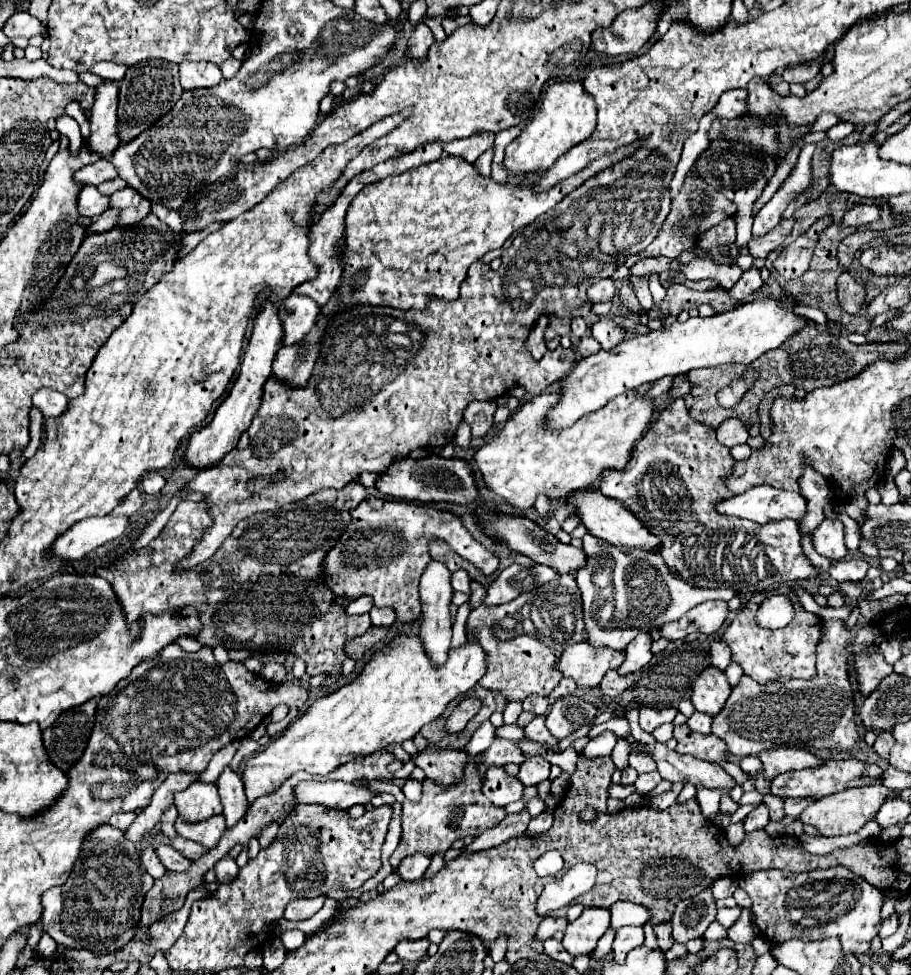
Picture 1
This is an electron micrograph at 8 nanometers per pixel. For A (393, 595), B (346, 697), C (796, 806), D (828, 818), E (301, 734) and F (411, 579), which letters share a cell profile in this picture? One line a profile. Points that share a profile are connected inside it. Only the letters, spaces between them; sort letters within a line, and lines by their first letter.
A F
B E
C
D

